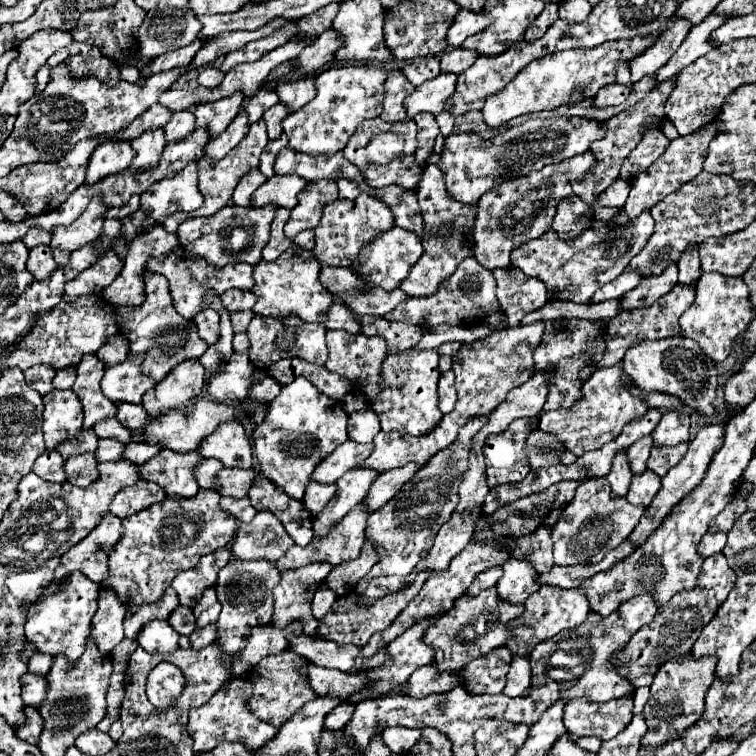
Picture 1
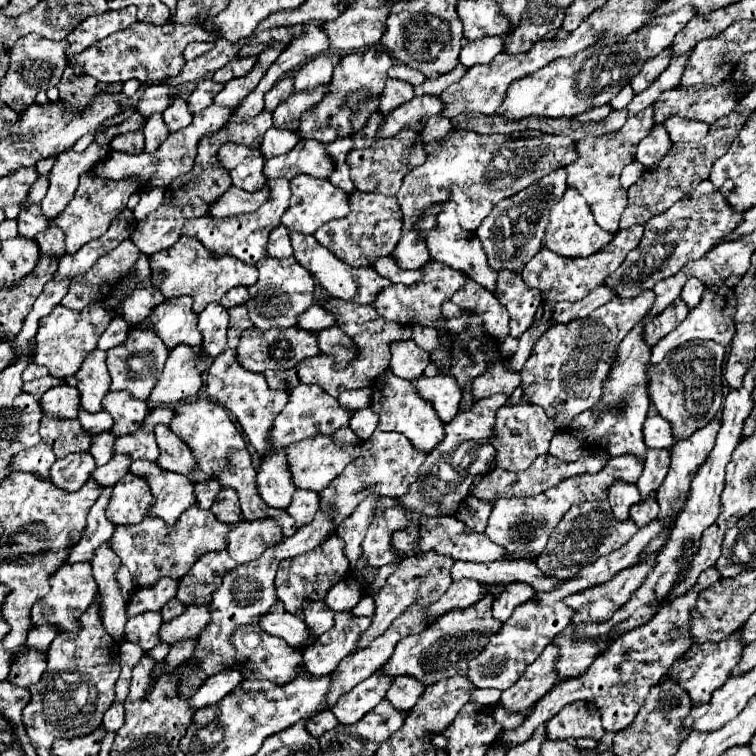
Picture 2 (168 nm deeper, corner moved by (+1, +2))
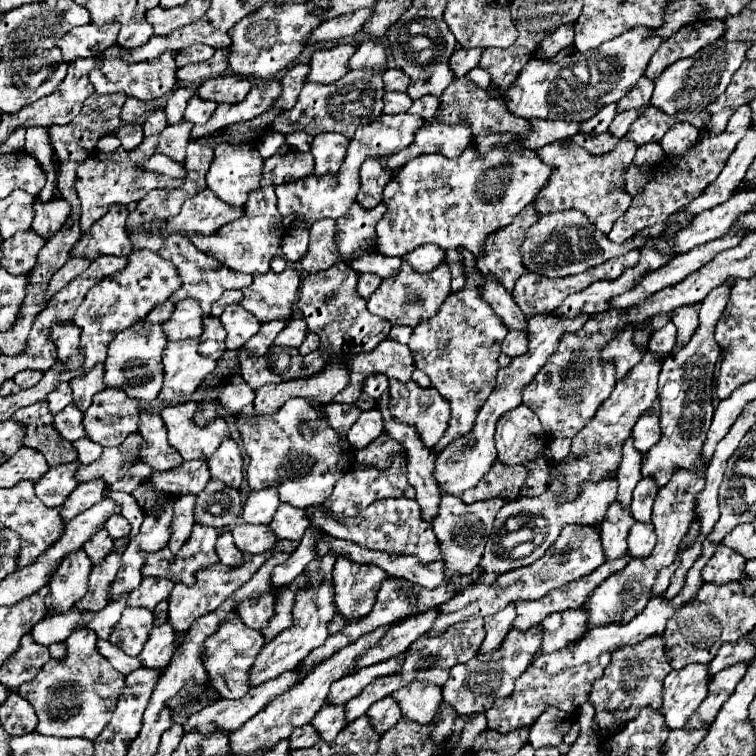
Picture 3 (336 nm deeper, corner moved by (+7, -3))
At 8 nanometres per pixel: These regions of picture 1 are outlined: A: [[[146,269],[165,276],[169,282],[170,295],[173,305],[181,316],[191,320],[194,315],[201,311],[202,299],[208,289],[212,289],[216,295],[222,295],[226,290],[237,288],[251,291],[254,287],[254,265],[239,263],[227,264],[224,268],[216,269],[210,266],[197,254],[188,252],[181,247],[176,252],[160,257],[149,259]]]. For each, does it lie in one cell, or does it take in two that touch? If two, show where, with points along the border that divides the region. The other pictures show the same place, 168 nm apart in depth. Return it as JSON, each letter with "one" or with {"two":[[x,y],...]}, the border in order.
{"A":"one"}

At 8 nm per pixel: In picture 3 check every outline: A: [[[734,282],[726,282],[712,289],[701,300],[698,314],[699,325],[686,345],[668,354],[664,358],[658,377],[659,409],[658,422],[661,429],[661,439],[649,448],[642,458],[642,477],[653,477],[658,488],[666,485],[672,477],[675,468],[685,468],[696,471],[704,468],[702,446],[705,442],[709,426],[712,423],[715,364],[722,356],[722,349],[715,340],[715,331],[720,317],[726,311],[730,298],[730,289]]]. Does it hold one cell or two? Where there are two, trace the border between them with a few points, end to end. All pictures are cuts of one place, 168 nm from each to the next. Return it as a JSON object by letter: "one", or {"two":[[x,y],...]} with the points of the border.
{"A":"one"}

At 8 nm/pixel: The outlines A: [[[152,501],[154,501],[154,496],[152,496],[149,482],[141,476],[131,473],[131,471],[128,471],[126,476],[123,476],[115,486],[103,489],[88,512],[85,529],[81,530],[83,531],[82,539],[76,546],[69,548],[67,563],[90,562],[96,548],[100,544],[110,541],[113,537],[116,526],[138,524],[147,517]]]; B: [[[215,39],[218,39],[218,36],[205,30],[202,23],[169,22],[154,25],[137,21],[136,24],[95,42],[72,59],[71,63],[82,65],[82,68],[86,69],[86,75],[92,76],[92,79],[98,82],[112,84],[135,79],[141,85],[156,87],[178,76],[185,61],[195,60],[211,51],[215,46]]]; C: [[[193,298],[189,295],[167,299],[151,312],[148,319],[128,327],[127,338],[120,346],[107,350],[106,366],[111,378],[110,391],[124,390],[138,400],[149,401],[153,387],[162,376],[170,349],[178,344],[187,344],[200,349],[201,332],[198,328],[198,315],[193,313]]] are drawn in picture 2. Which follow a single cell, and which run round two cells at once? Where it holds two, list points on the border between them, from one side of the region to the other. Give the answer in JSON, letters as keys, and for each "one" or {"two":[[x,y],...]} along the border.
{"A":{"two":[[112,486],[105,516],[115,526]]},"B":{"two":[[213,41],[190,42],[184,51],[186,60]]},"C":{"two":[[148,318],[154,333],[169,349]]}}

